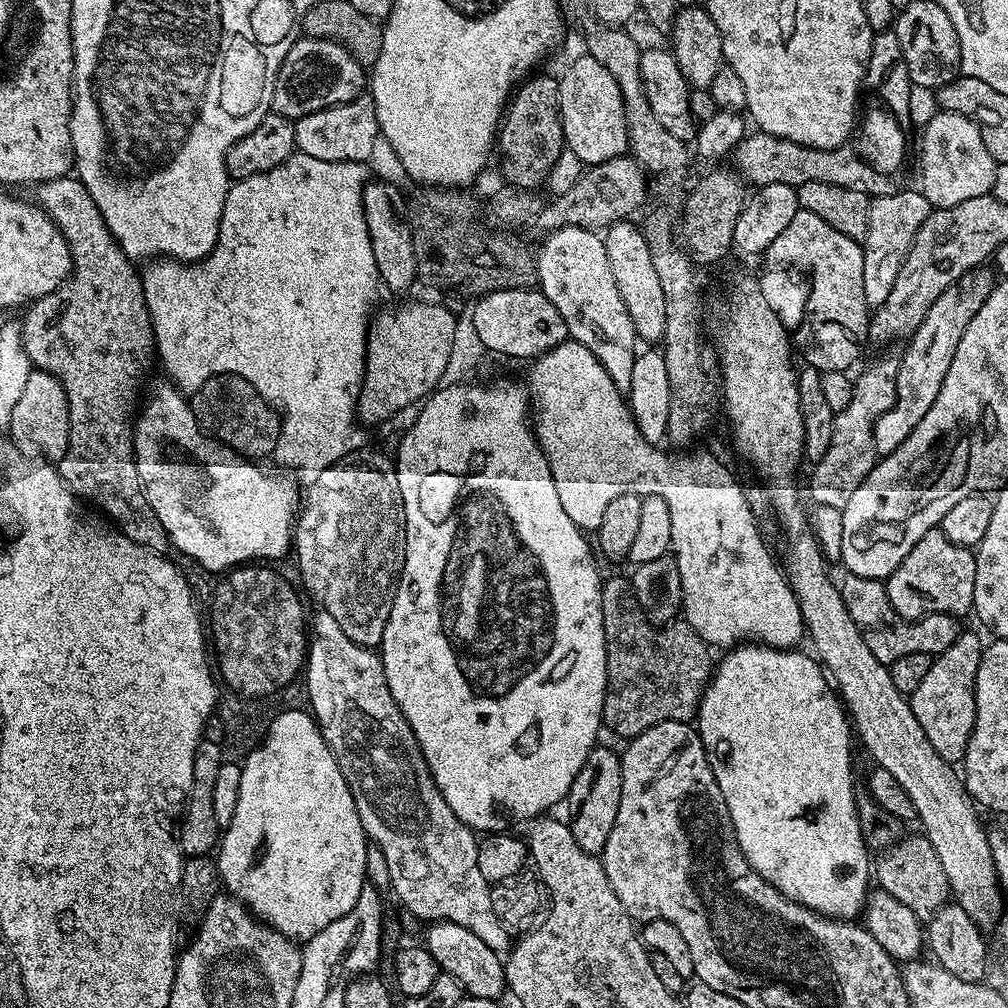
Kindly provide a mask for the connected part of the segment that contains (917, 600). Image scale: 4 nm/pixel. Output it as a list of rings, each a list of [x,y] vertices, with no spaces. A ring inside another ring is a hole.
[[[939,530],[922,534],[914,550],[902,558],[898,570],[894,570],[887,578],[890,606],[903,620],[920,620],[935,612],[963,617],[963,612],[973,611],[975,569],[973,549],[950,542],[950,538],[946,538],[946,534]]]

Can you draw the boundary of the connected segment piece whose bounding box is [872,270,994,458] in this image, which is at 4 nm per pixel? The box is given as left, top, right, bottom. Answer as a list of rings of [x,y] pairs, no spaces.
[[[984,271],[965,272],[961,280],[951,284],[935,300],[926,318],[922,318],[918,330],[907,337],[898,366],[896,401],[872,427],[872,446],[877,457],[883,458],[898,450],[898,446],[902,446],[902,442],[910,438],[914,426],[922,422],[922,414],[926,414],[926,410],[934,406],[938,390],[942,390],[942,378],[946,378],[946,370],[950,370],[950,362],[954,362],[954,350],[958,350],[958,342],[962,342],[966,326],[970,326],[970,318],[978,314],[994,287],[993,273]]]

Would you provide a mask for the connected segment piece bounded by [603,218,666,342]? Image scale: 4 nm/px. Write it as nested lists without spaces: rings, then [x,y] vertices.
[[[625,218],[608,225],[603,233],[606,246],[606,258],[610,258],[610,270],[614,273],[614,282],[618,282],[618,294],[626,302],[626,310],[630,314],[630,322],[634,322],[634,330],[641,341],[663,341],[666,330],[666,302],[662,295],[662,285],[658,283],[658,273],[654,271],[654,258],[650,258],[650,246],[646,242],[643,231],[632,225],[631,219]]]

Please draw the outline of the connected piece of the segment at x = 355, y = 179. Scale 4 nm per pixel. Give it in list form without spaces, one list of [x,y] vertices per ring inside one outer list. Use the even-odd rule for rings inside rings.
[[[295,151],[290,158],[286,158],[286,162],[274,166],[274,170],[242,178],[229,187],[216,245],[203,260],[181,262],[175,258],[156,258],[142,272],[144,301],[152,319],[154,348],[168,371],[167,379],[185,394],[198,391],[211,376],[241,376],[243,380],[250,382],[250,386],[254,386],[254,390],[258,390],[258,394],[262,394],[262,398],[280,413],[280,433],[274,460],[281,464],[277,464],[281,469],[287,470],[304,486],[312,484],[314,478],[322,474],[322,470],[337,464],[351,452],[365,447],[365,429],[358,423],[356,400],[360,397],[360,387],[364,381],[364,359],[368,349],[372,303],[376,300],[376,288],[381,287],[378,266],[374,262],[374,249],[370,247],[370,234],[366,230],[362,202],[364,185],[370,180],[368,167],[367,163],[358,162],[322,162],[322,158],[310,158],[310,154]]]

